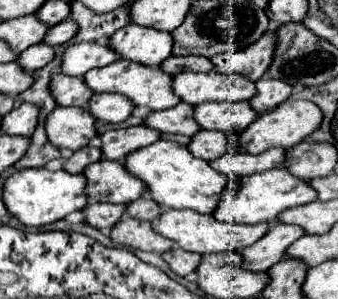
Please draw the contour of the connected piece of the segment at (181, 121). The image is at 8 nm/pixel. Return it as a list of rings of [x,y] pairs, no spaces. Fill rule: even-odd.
[[[179,102],[173,108],[159,110],[159,112],[149,112],[143,120],[145,126],[155,128],[159,132],[169,132],[169,134],[183,134],[183,136],[193,136],[199,126],[193,120],[193,106]]]

